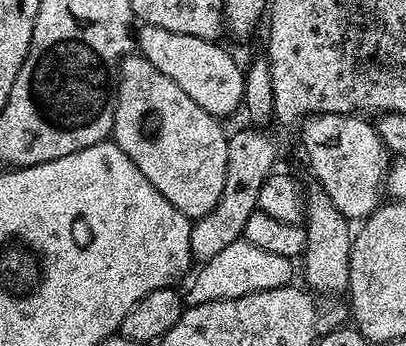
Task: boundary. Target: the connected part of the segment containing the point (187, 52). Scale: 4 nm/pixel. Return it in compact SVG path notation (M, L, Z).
M143 25L138 32L138 52L151 64L158 66L170 82L186 90L202 110L211 116L225 118L244 103L245 69L215 40L194 38L190 34L174 34L174 30L162 30L162 26Z

